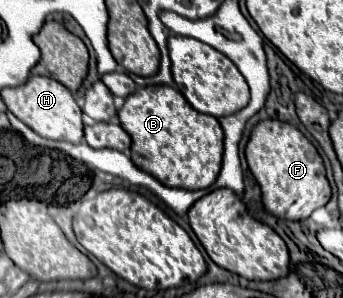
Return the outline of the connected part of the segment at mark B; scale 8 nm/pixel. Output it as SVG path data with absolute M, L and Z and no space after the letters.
M172 86L138 88L118 110L120 126L132 138L132 162L170 188L204 190L222 168L224 132L214 116L194 110Z

